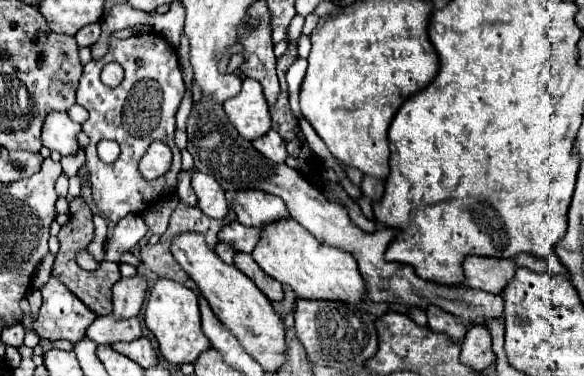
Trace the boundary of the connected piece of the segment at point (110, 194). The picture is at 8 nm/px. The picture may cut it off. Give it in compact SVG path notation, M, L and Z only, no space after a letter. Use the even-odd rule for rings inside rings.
M156 32L136 34L126 40L112 38L108 54L102 60L92 60L84 66L84 74L80 78L80 86L76 92L76 102L84 106L90 114L90 118L82 124L82 130L90 136L90 146L86 148L86 158L88 158L86 168L90 170L90 184L96 206L114 224L122 220L126 214L142 214L156 200L160 200L164 190L168 190L168 176L160 176L156 180L144 180L138 170L142 154L154 140L166 142L174 154L170 166L170 196L174 194L176 178L178 172L182 170L180 150L174 144L174 130L176 130L174 114L180 106L182 96L184 96L184 80L178 66L178 54ZM138 58L142 60L142 66L136 64ZM108 62L120 62L124 68L124 80L116 88L110 88L100 80L100 72ZM100 140L114 140L120 144L120 156L116 162L104 164L98 158L96 146Z

